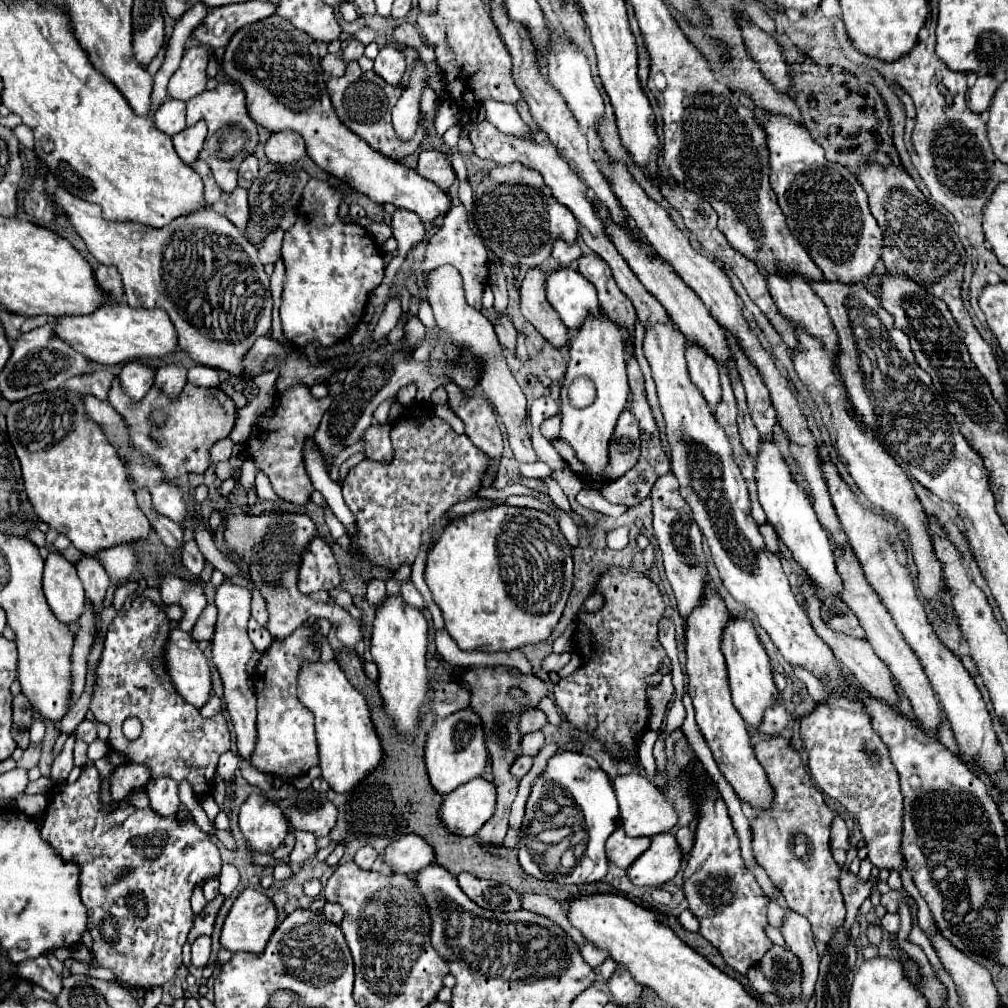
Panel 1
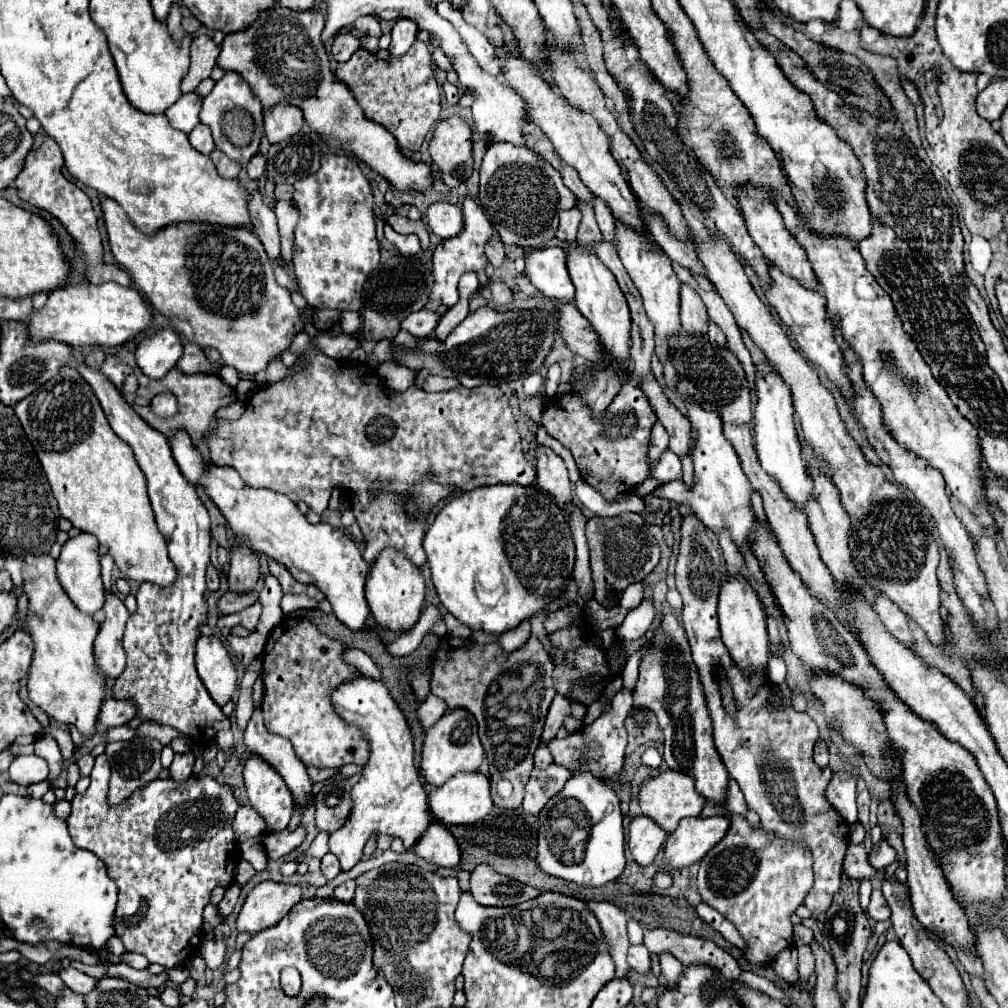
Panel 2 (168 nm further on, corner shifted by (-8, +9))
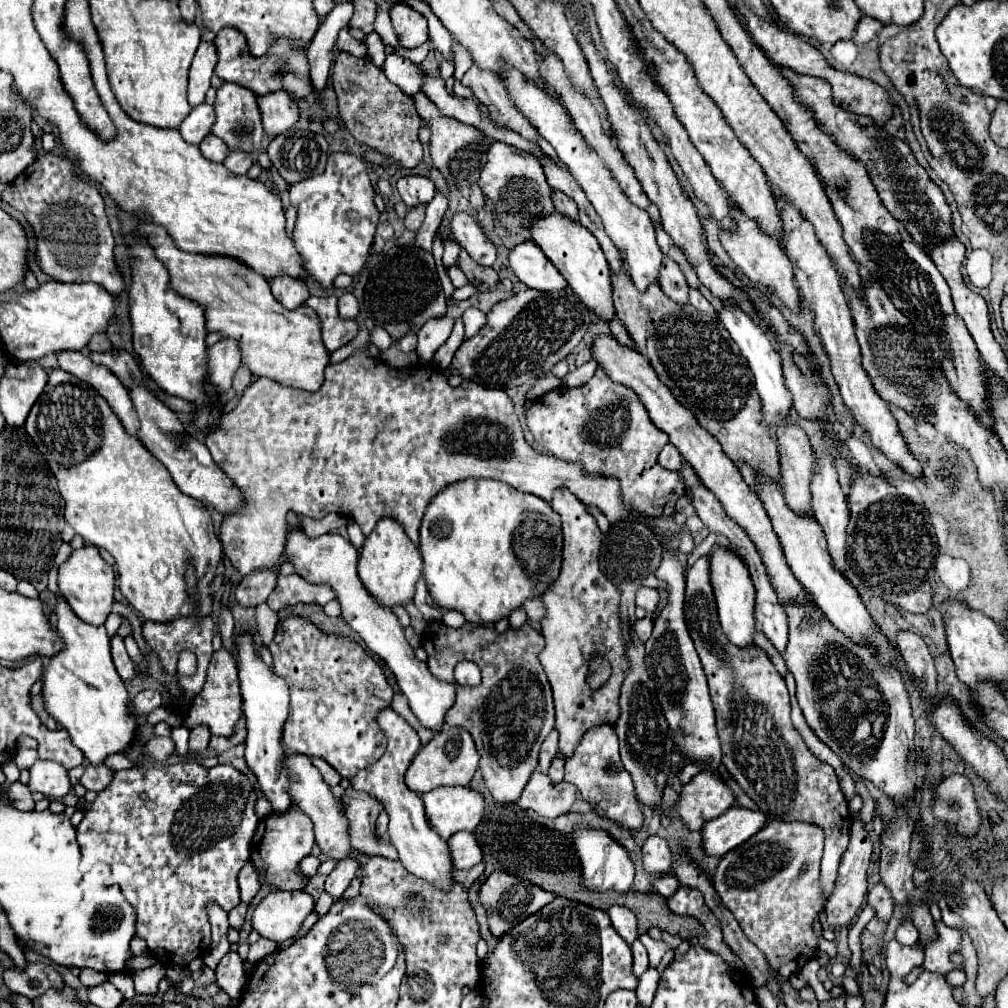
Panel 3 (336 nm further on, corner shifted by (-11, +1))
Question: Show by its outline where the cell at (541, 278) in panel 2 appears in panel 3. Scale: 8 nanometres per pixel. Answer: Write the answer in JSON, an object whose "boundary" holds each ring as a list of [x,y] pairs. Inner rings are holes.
{"boundary":[[[531,241],[519,243],[511,251],[509,263],[515,275],[519,277],[519,281],[525,283],[529,289],[555,293],[567,287],[565,277],[557,271],[557,267],[553,267],[553,263],[545,257],[545,253],[541,253],[541,249]]]}

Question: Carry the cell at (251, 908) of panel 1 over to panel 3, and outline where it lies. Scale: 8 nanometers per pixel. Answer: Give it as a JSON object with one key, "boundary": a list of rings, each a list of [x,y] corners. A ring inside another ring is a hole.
{"boundary":[[[275,891],[263,897],[255,907],[251,925],[261,937],[283,943],[297,935],[313,907],[315,901],[305,891]]]}

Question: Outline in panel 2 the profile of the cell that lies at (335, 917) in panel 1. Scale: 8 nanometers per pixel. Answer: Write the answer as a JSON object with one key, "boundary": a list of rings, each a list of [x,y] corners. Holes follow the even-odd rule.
{"boundary":[[[346,881],[346,883],[342,883],[342,885],[338,885],[338,887],[334,889],[334,897],[336,897],[338,901],[348,903],[348,901],[352,901],[354,889],[356,889],[356,881]]]}

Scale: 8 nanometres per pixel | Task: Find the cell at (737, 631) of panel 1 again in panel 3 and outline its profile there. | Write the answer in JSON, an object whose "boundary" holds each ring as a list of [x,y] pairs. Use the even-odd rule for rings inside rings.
{"boundary":[[[715,549],[711,555],[711,583],[713,583],[713,591],[715,591],[715,601],[717,601],[717,613],[719,613],[719,623],[723,627],[723,633],[727,635],[727,639],[745,649],[745,647],[753,647],[755,641],[755,585],[751,581],[751,575],[745,567],[745,563],[741,563],[741,559],[737,559],[737,555],[733,555],[727,549]]]}

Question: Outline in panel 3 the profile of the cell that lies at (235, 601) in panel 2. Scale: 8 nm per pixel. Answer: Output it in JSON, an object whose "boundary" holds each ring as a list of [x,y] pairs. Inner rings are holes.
{"boundary":[[[277,565],[271,567],[269,571],[259,571],[257,575],[249,575],[249,579],[243,579],[235,591],[239,605],[257,607],[257,605],[265,603],[277,583],[275,569],[277,569]]]}

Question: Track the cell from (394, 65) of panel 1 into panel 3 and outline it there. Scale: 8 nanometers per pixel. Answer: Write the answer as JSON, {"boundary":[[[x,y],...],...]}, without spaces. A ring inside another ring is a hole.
{"boundary":[[[401,1],[393,5],[391,21],[393,21],[393,29],[399,37],[399,43],[407,49],[419,47],[429,39],[425,17],[417,15],[417,11],[413,11],[411,7],[405,7],[405,3],[401,3]]]}

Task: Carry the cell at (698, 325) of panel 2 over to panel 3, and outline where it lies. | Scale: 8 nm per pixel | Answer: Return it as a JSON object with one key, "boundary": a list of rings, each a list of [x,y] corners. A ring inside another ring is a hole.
{"boundary":[[[665,257],[665,271],[661,271],[661,289],[675,303],[689,305],[689,285],[685,275],[669,257]]]}

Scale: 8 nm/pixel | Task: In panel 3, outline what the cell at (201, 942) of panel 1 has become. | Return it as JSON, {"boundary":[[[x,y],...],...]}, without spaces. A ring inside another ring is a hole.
{"boundary":[[[227,953],[217,969],[215,969],[215,977],[217,977],[217,985],[221,989],[225,989],[229,993],[231,999],[237,999],[241,995],[241,991],[245,989],[245,973],[243,973],[243,961],[237,953]]]}

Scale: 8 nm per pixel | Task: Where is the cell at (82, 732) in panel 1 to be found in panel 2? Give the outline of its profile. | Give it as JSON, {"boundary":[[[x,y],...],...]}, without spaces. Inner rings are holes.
{"boundary":[[[106,699],[102,703],[100,723],[106,727],[116,727],[132,721],[134,715],[134,699]]]}

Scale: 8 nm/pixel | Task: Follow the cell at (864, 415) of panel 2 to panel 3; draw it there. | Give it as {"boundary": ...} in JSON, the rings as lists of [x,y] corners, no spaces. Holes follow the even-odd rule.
{"boundary":[[[785,203],[781,205],[781,219],[785,219],[785,247],[783,249],[789,261],[793,263],[793,273],[799,283],[803,303],[815,311],[815,333],[821,337],[821,343],[829,355],[831,371],[841,389],[841,397],[847,409],[851,411],[853,419],[861,425],[861,429],[869,435],[869,441],[875,449],[879,449],[889,461],[893,461],[907,475],[921,477],[921,463],[915,459],[915,455],[907,447],[897,427],[895,417],[891,415],[887,403],[875,391],[869,375],[865,373],[861,365],[863,357],[861,357],[861,347],[855,337],[855,323],[851,317],[849,303],[843,295],[843,287],[841,287],[841,281],[839,281],[839,275],[833,263],[829,263],[825,249],[821,247],[821,243],[817,243],[813,225],[805,223],[805,219],[801,219],[801,215],[793,211],[793,207],[785,207]]]}

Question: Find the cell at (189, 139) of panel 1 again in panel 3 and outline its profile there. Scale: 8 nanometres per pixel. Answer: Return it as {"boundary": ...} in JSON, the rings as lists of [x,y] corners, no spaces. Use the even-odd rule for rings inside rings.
{"boundary":[[[207,135],[207,137],[201,141],[199,149],[201,149],[201,153],[203,153],[205,159],[217,161],[217,163],[221,163],[221,161],[225,159],[225,155],[229,153],[227,147],[225,147],[225,143],[221,143],[221,139],[217,139],[215,135]]]}

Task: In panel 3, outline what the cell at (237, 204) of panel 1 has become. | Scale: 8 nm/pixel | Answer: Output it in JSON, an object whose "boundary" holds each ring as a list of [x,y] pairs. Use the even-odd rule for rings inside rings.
{"boundary":[[[285,273],[273,277],[273,281],[271,281],[271,291],[273,291],[275,299],[277,299],[279,303],[283,303],[285,307],[289,307],[289,309],[303,305],[305,299],[309,297],[307,285],[305,285],[301,279],[295,279],[295,277],[285,275]]]}

